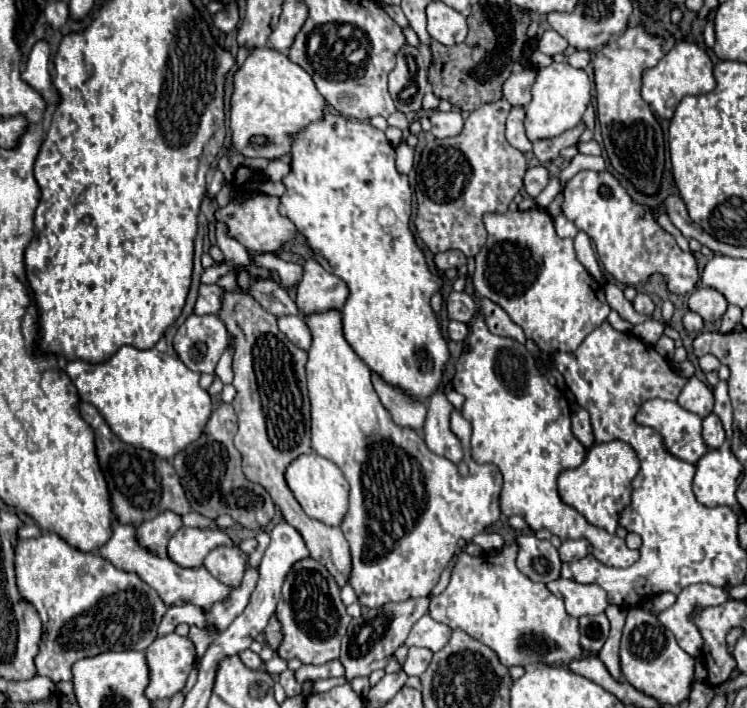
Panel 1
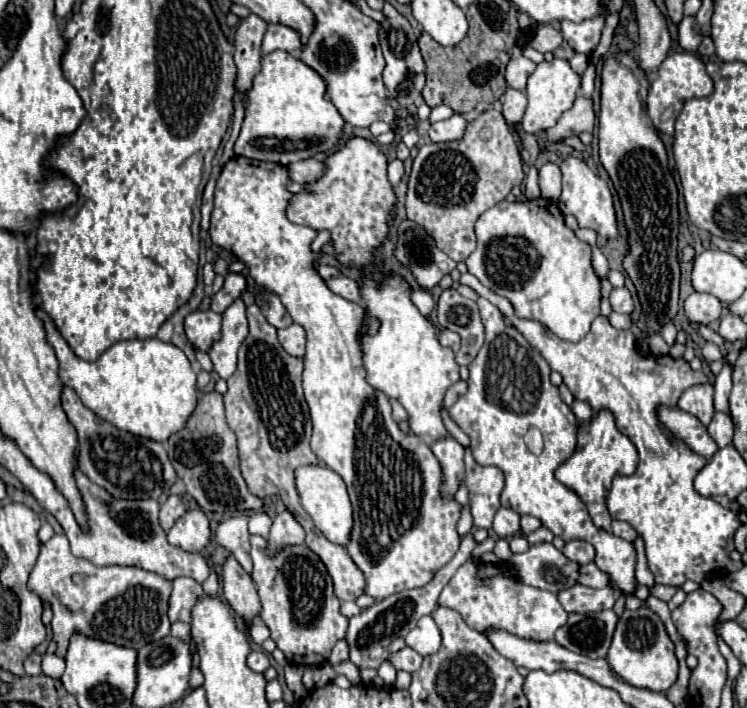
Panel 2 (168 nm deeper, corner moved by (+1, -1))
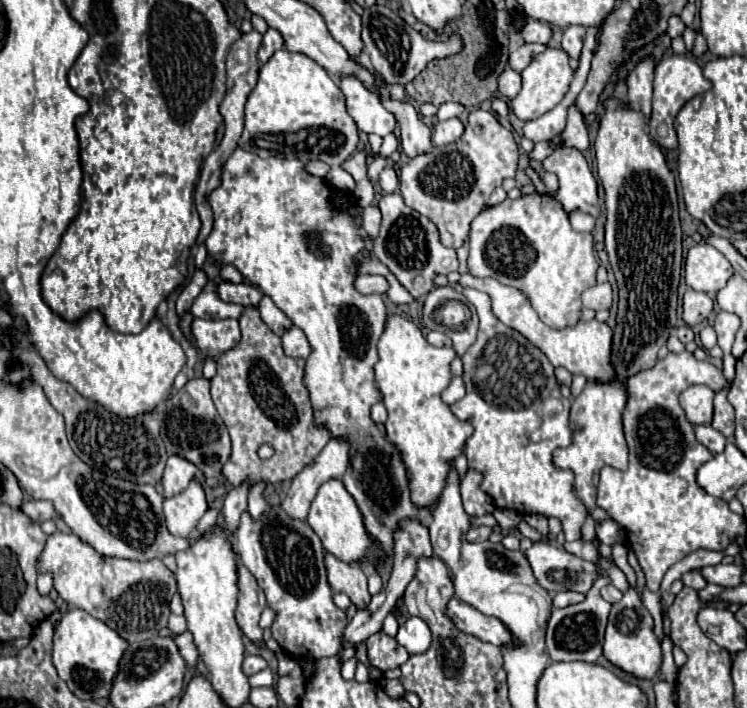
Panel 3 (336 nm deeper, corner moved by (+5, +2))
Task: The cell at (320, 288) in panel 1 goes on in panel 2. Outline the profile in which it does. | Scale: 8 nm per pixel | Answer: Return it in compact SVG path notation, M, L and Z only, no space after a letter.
M334 277L328 281L328 287L352 303L362 303L362 289L350 277Z

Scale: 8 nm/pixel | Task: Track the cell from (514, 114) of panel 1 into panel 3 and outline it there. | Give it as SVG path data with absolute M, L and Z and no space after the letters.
M506 68L498 78L498 92L506 100L514 100L520 92L520 74L514 72L512 68Z

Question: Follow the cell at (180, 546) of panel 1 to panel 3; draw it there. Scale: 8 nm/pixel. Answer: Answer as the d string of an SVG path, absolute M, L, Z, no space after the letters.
M192 480L192 484L180 492L178 496L172 496L170 500L164 500L164 516L168 532L178 538L190 538L198 520L208 510L204 490L200 482Z

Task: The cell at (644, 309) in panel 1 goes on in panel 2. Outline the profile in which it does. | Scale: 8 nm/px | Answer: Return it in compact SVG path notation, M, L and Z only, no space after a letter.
M614 287L610 293L610 305L616 313L630 313L632 311L632 297L626 287Z

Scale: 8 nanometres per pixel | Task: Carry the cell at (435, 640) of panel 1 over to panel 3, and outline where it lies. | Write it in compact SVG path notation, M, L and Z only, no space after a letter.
M410 616L404 624L400 624L396 642L402 644L410 654L422 654L432 646L432 634L422 618Z

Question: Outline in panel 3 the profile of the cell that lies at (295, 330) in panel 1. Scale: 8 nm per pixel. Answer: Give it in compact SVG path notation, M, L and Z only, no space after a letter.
M292 326L290 330L284 332L282 336L282 346L284 346L284 354L286 356L298 356L298 358L306 358L310 354L310 344L304 336L304 332L296 326Z

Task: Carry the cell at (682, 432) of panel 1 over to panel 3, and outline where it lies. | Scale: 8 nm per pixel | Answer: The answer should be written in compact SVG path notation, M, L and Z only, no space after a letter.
M708 424L706 426L694 426L694 432L696 432L696 440L700 444L704 444L712 454L722 452L722 448L726 446L726 438Z

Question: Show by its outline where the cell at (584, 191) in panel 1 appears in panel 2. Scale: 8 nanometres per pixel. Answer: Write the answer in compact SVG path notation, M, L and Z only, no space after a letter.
M572 155L562 159L560 169L564 173L562 195L560 195L560 199L564 203L564 213L574 215L578 219L580 227L594 229L600 237L616 237L618 235L616 213L612 207L612 193L610 193L606 181L602 181L592 169L588 169L588 165L582 159L576 159Z

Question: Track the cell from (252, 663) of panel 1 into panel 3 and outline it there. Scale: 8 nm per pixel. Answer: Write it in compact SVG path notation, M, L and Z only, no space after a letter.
M246 656L246 658L244 658L244 664L242 664L242 670L244 670L248 676L252 676L252 674L264 670L266 666L268 666L268 664L266 664L266 660L264 660L262 656Z

